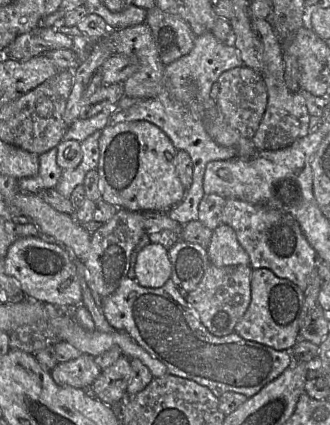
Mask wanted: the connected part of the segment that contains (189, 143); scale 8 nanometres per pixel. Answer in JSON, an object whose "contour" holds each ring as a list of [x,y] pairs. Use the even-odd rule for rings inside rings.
{"contour":[[[211,32],[196,36],[193,48],[187,55],[166,65],[165,88],[161,93],[153,98],[124,96],[95,116],[76,120],[69,126],[63,140],[83,142],[96,131],[102,131],[107,125],[117,125],[122,122],[145,120],[156,125],[170,138],[178,151],[184,150],[190,155],[193,163],[192,184],[186,191],[182,202],[171,208],[167,215],[181,225],[198,220],[199,203],[205,195],[203,178],[207,163],[214,160],[228,160],[237,156],[235,148],[217,144],[207,133],[203,123],[204,110],[208,106],[215,105],[210,98],[210,90],[219,76],[227,70],[243,65],[240,52],[234,45],[226,45],[218,41]]]}

